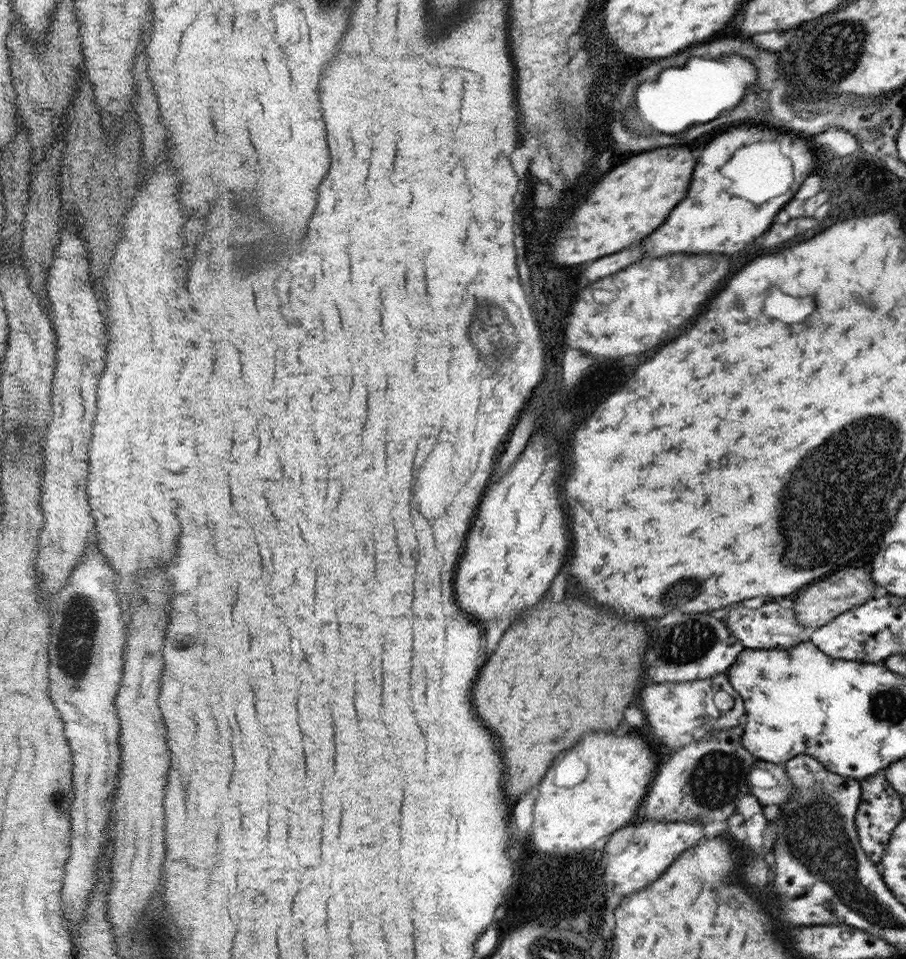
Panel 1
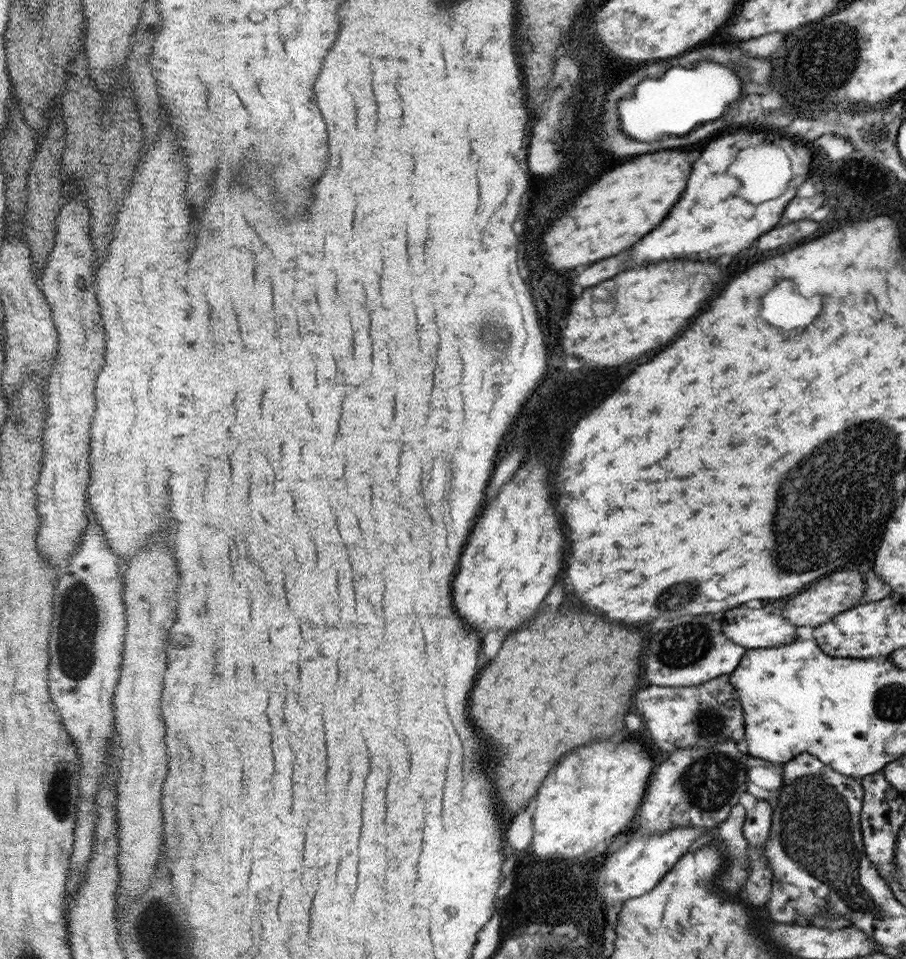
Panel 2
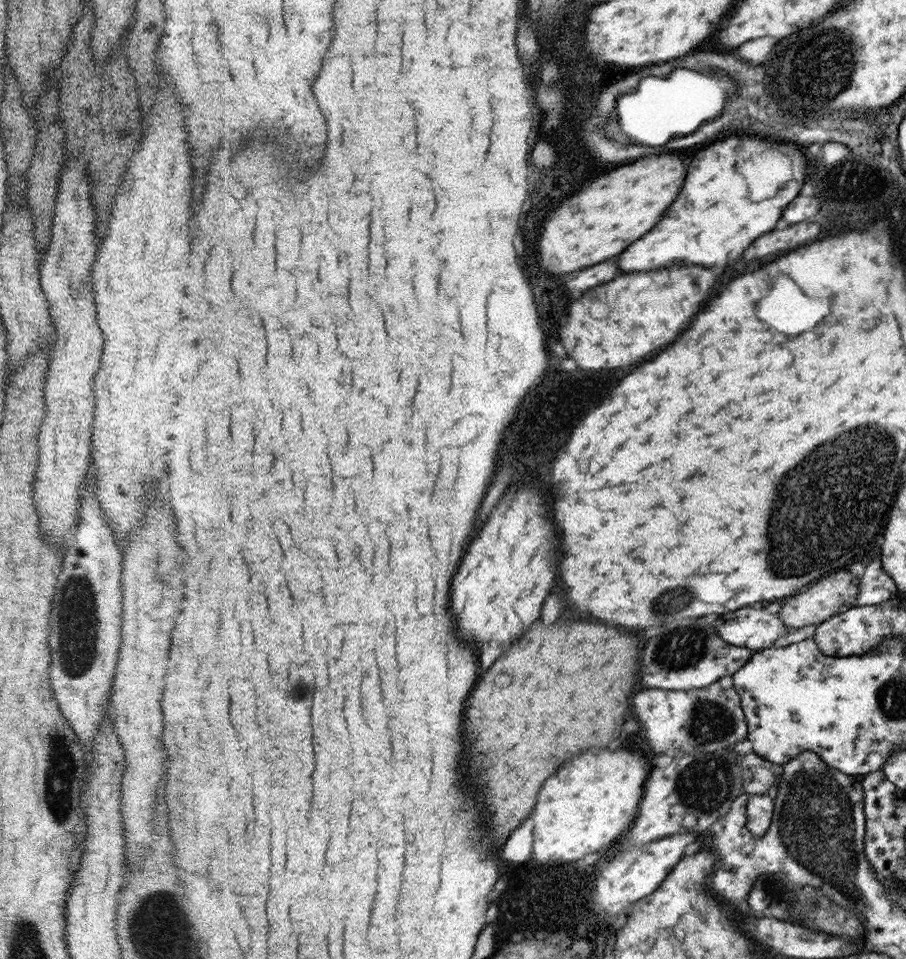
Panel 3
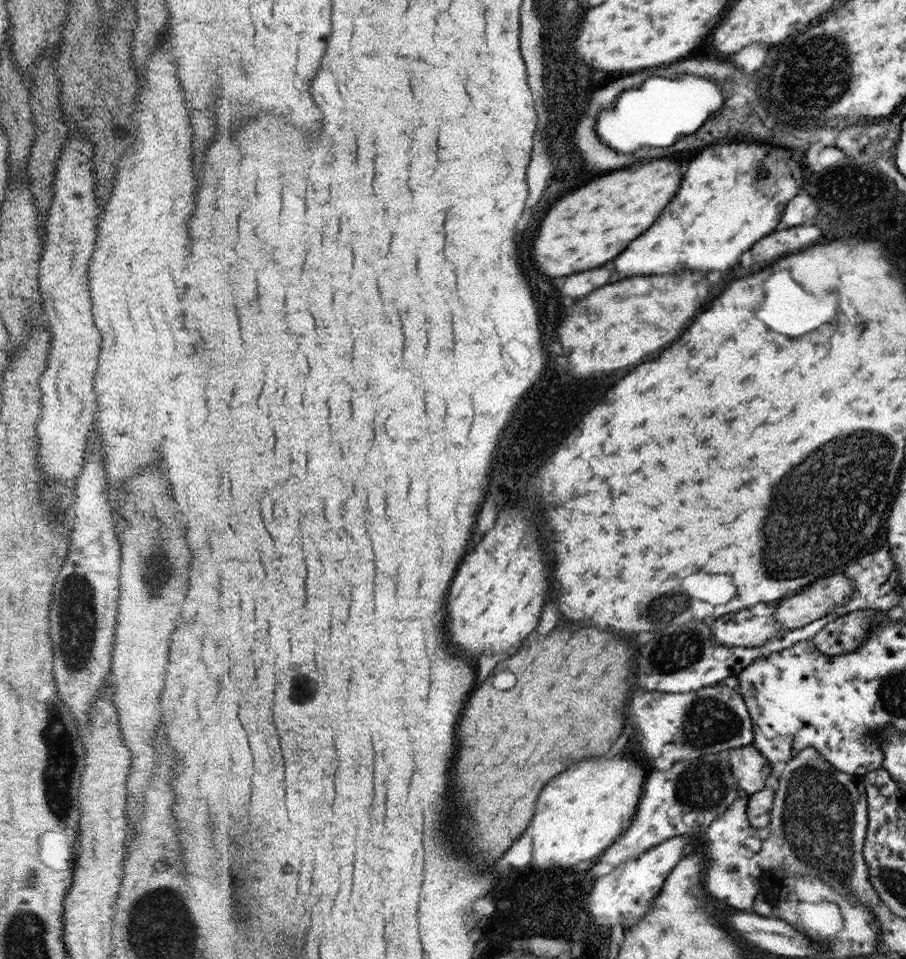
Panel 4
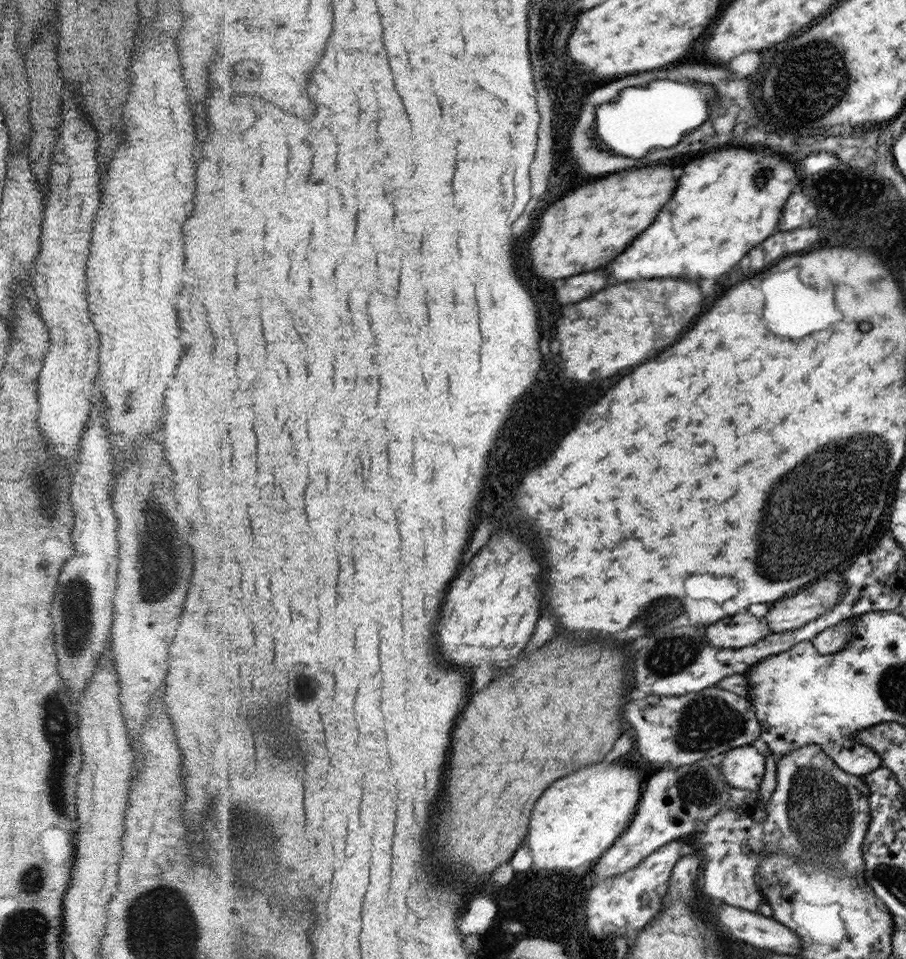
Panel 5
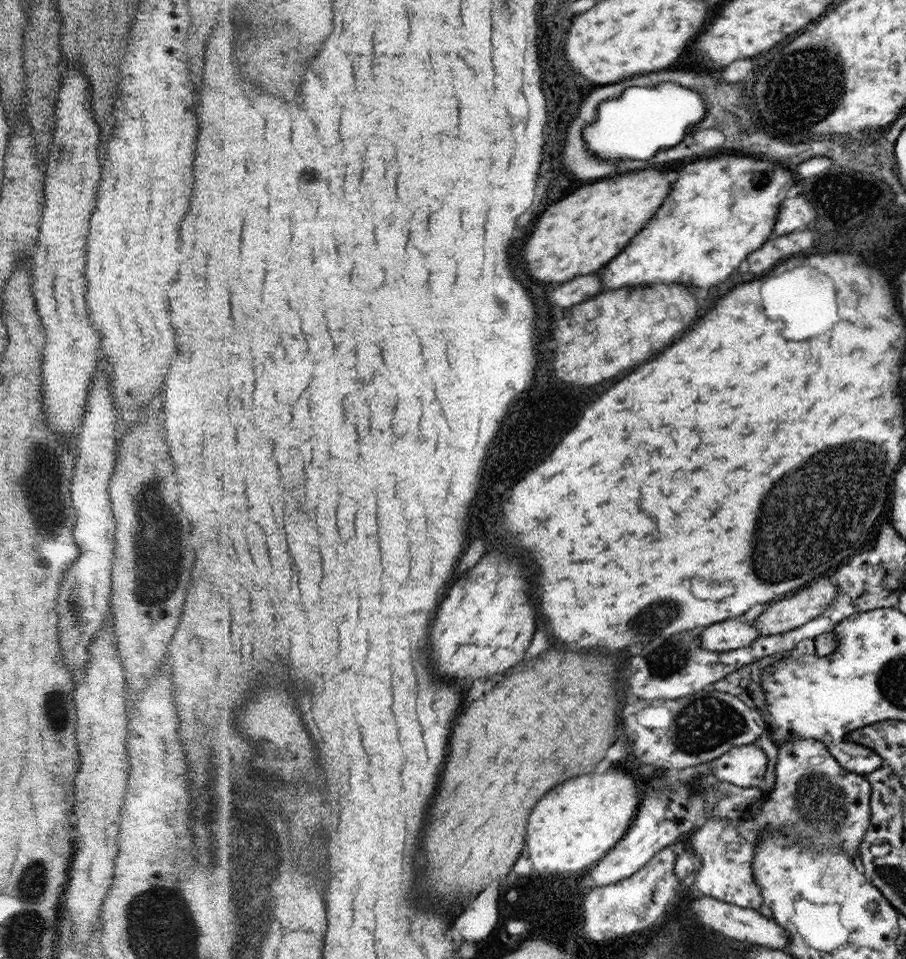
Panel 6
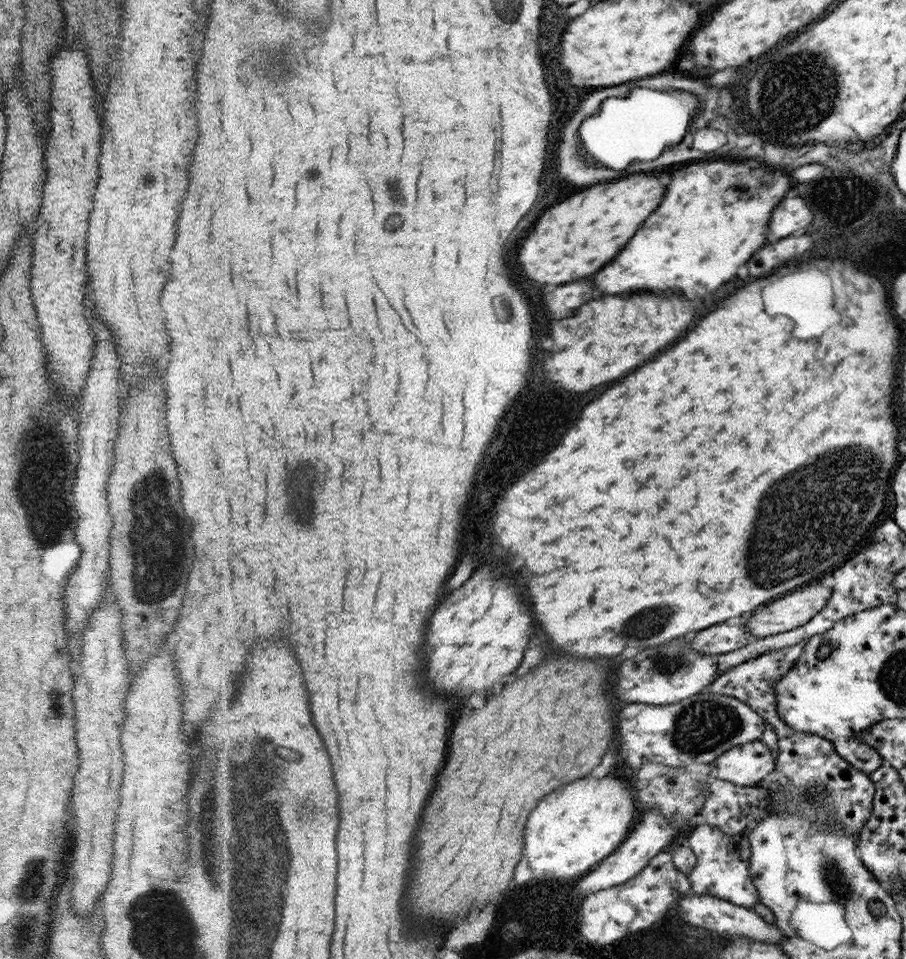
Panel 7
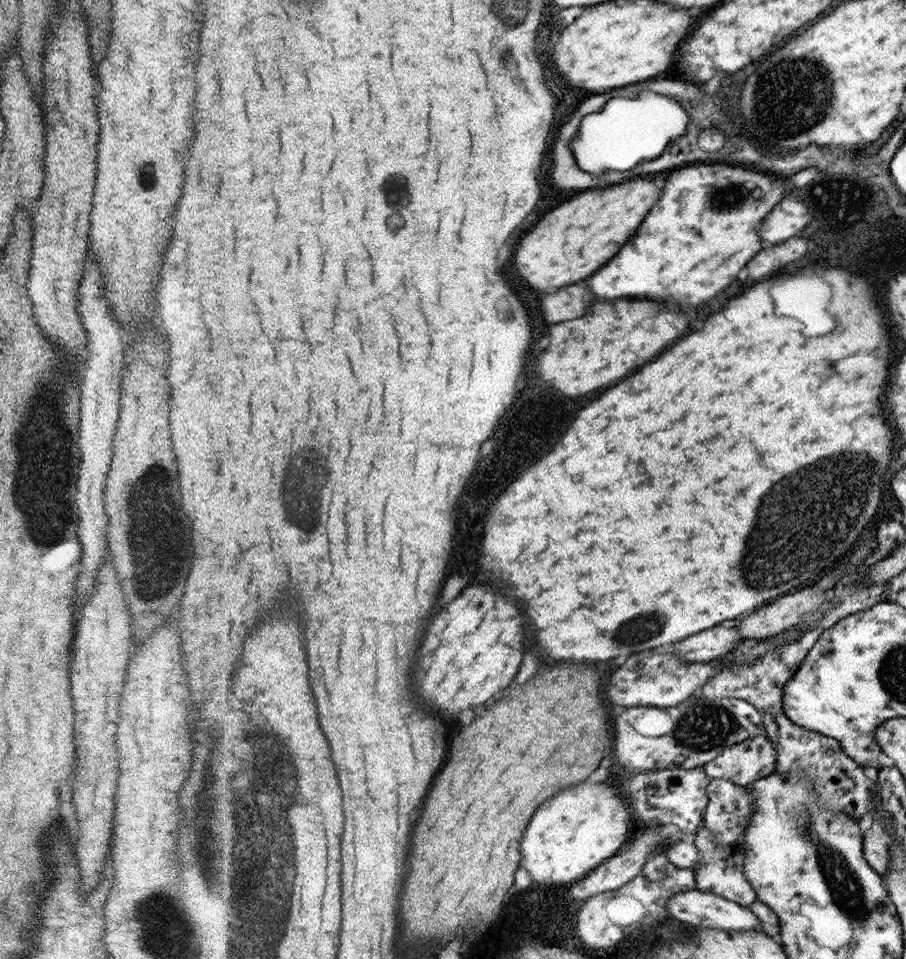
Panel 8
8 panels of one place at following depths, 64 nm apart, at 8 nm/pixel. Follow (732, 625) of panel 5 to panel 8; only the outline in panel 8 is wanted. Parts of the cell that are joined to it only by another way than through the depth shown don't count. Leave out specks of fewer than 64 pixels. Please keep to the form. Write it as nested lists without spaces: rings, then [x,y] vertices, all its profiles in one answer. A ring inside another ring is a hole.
[[[722,625],[708,628],[688,640],[682,640],[674,646],[674,654],[684,662],[710,662],[717,660],[727,652],[733,651],[742,643],[738,628],[726,628]]]

